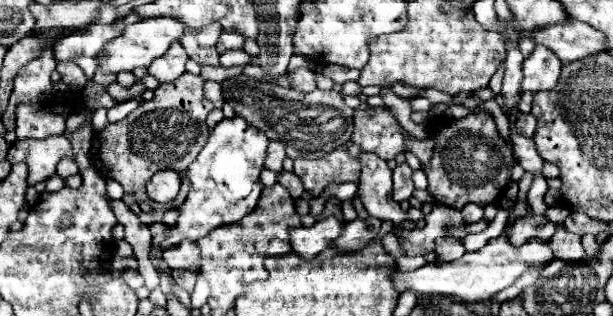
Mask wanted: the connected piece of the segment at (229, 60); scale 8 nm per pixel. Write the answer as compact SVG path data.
M231 50L221 54L221 66L229 68L229 66L247 66L251 62L251 56L243 50Z

